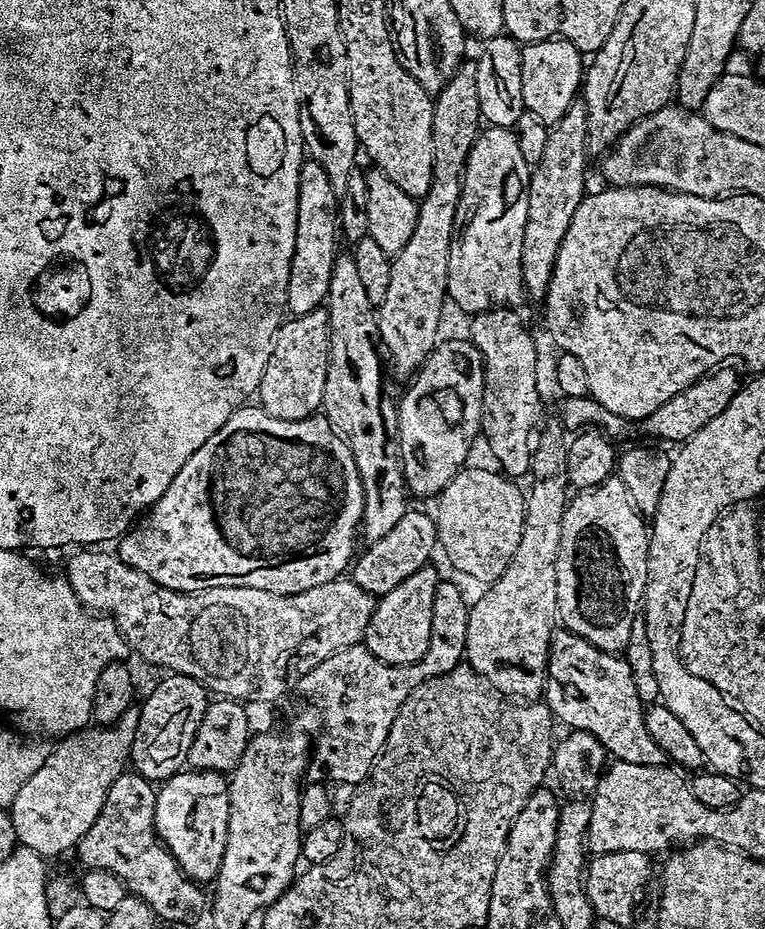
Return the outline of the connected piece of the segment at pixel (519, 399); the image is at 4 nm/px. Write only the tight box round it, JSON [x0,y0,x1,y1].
[467,307,540,478]

